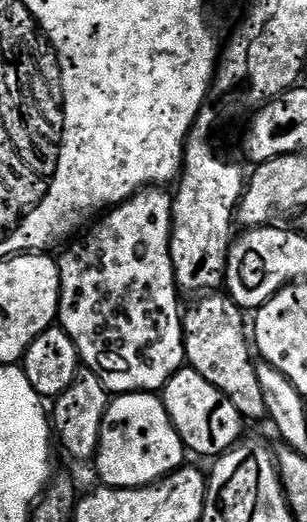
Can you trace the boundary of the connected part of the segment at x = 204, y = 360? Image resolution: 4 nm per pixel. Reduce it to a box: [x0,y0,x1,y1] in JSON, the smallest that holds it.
[183,291,267,422]

